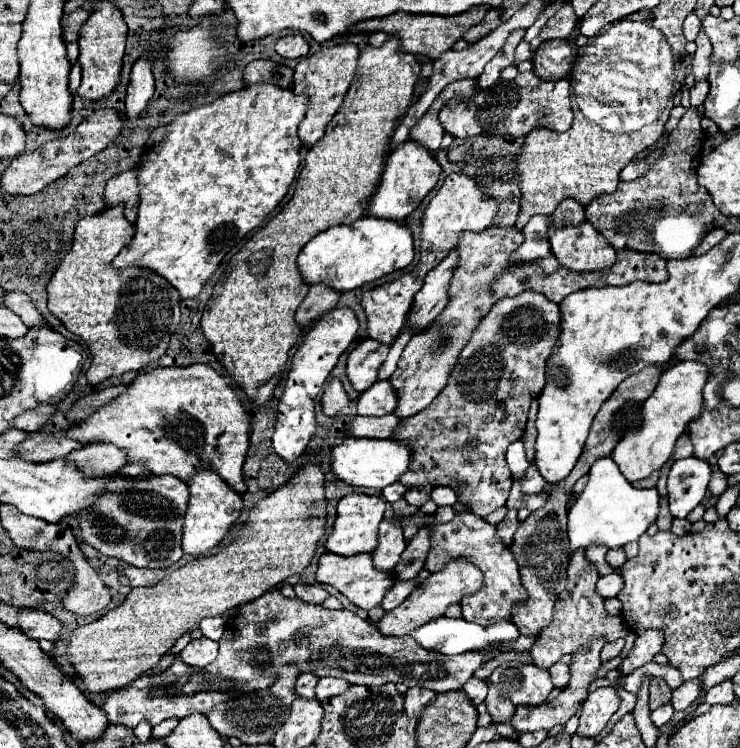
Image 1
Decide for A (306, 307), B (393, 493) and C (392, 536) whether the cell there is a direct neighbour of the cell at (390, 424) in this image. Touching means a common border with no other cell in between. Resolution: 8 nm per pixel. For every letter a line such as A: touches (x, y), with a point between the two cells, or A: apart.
A: apart
B: apart
C: apart

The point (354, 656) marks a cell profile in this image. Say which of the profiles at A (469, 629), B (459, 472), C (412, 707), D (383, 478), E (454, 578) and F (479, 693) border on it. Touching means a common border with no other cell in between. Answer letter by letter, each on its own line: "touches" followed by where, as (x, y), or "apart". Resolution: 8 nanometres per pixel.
A: touches (439, 651)
B: apart
C: touches (423, 688)
D: apart
E: touches (388, 636)
F: touches (466, 681)

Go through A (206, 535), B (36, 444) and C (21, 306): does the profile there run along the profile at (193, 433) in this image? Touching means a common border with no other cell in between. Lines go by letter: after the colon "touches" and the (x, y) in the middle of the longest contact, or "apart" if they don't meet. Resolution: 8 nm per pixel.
A: touches (215, 474)
B: touches (70, 437)
C: apart

